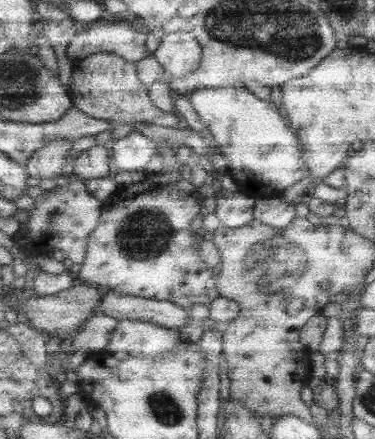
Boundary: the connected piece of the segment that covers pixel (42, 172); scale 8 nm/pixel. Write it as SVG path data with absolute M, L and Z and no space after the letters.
M60 139L54 141L46 147L42 147L40 151L30 159L26 170L32 178L52 179L64 175L64 169L71 160L71 152L75 143L68 139Z

